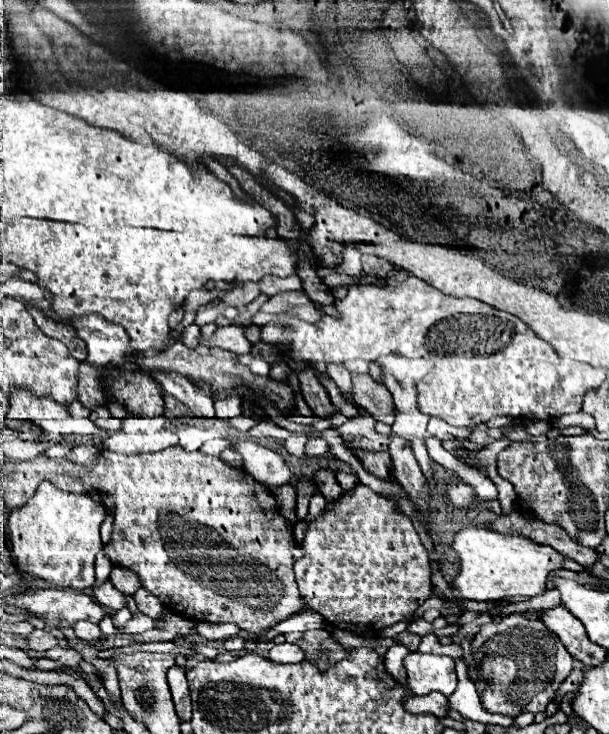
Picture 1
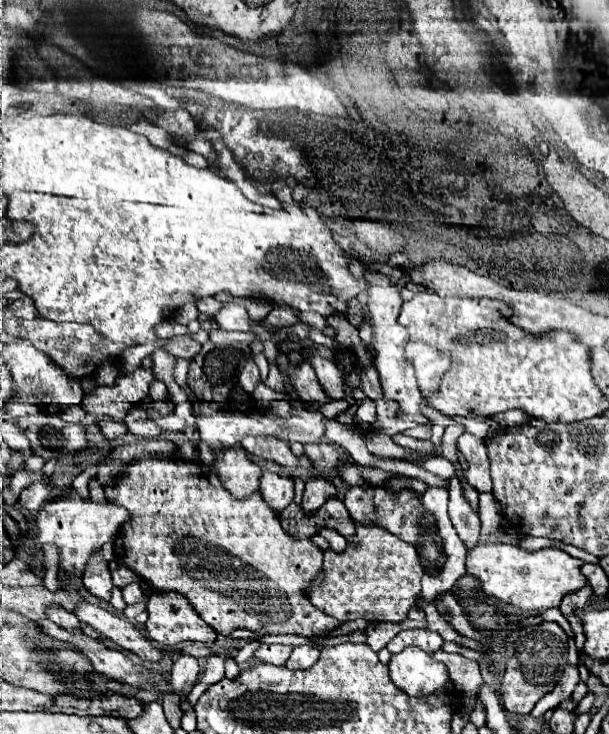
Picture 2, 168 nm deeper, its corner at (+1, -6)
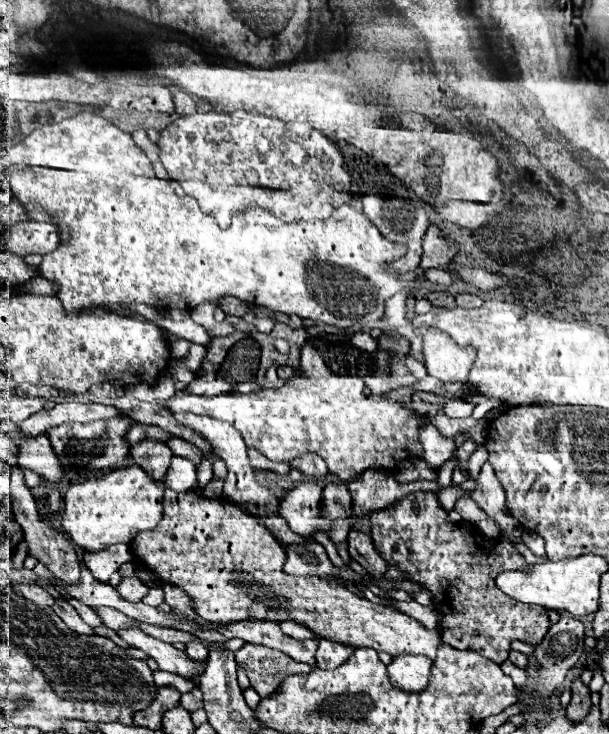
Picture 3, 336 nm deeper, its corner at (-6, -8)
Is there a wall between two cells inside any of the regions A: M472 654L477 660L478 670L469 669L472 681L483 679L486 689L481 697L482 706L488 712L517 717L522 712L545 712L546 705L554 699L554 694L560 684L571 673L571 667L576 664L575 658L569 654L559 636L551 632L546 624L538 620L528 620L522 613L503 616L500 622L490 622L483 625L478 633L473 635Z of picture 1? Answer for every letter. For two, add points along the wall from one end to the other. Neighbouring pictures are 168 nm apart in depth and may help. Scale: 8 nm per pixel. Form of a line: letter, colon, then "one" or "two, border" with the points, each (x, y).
A: one

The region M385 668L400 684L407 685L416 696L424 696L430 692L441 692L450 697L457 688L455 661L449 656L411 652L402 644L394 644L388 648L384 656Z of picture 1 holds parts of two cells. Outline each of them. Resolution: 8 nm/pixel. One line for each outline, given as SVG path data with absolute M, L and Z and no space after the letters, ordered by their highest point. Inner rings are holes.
M394 644L388 648L384 656L385 668L400 684L407 685L407 672L404 668L404 658L410 653L406 646Z
M410 651L404 658L403 665L407 672L407 686L413 695L441 692L450 697L456 691L455 661L449 656Z

